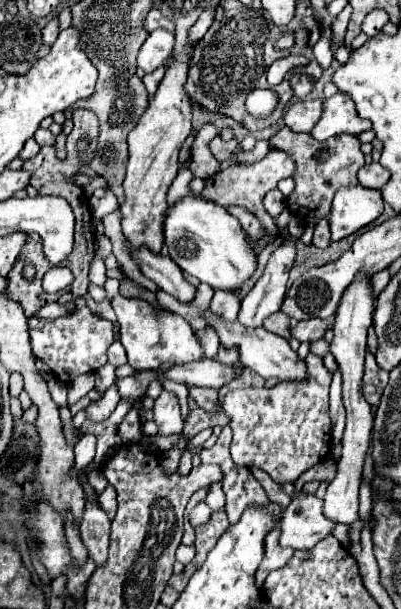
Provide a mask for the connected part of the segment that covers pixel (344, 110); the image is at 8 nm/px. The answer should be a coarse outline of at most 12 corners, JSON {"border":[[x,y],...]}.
{"border":[[349,96],[323,102],[323,118],[311,136],[325,142],[337,134],[361,134],[371,122],[359,118]]}

